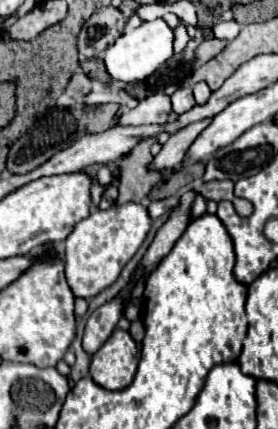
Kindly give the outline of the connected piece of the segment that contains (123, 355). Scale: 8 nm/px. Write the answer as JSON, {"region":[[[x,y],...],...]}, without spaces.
{"region":[[[115,329],[103,347],[92,355],[89,375],[105,389],[125,389],[137,371],[139,351],[129,331]]]}

